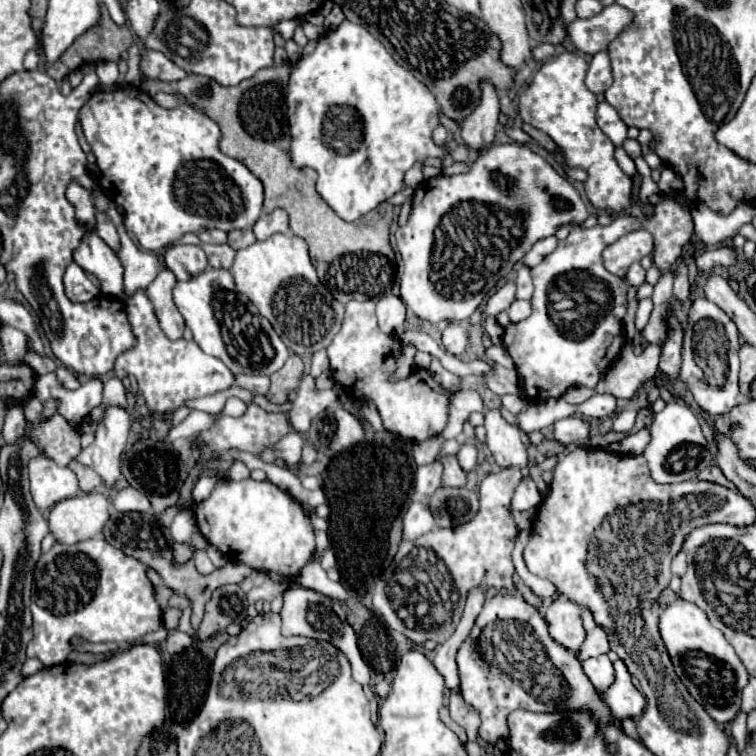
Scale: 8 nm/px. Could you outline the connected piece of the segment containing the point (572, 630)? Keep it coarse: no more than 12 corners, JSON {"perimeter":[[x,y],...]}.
{"perimeter":[[557,597],[545,611],[557,643],[579,653],[587,633],[579,607]]}

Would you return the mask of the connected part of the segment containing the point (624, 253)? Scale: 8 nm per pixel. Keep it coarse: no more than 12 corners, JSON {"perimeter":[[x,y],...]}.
{"perimeter":[[633,231],[603,251],[605,265],[631,265],[653,253],[653,235]]}

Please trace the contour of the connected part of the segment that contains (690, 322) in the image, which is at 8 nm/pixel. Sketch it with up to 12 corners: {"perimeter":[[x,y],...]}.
{"perimeter":[[705,297],[687,317],[681,381],[697,405],[741,403],[739,331]]}

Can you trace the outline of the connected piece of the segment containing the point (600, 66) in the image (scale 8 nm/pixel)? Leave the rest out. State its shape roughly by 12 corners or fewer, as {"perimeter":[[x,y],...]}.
{"perimeter":[[607,51],[593,55],[585,85],[605,93],[613,83]]}

